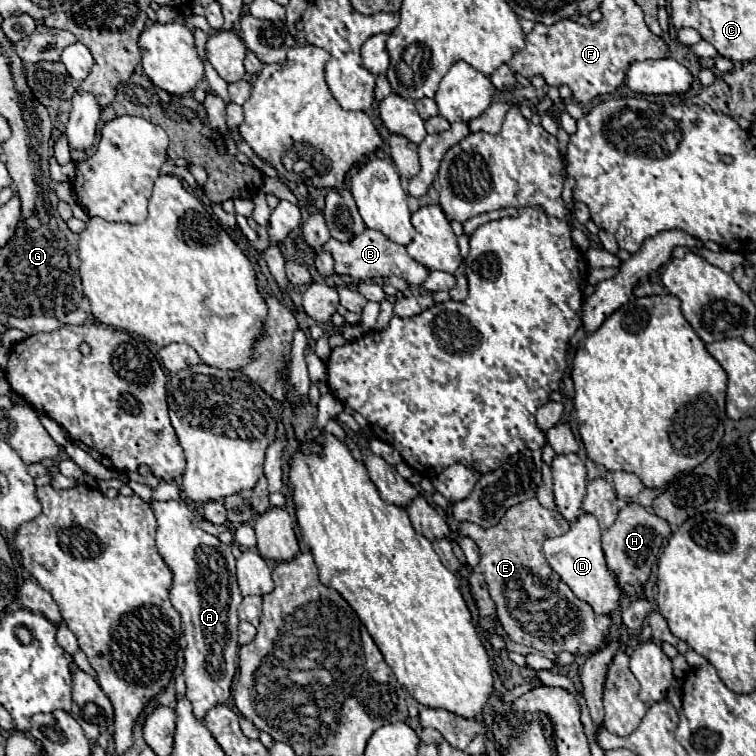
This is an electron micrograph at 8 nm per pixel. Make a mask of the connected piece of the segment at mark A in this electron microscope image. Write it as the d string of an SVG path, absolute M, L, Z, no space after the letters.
M183 500L151 502L151 510L157 518L157 550L173 572L171 602L183 618L183 636L187 642L185 668L183 668L185 684L187 684L187 700L193 706L195 718L203 720L213 706L225 704L229 700L231 682L235 676L235 658L239 654L237 606L241 604L241 592L235 578L235 558L227 544L223 544L217 536L211 536L199 528L195 514L187 508Z

